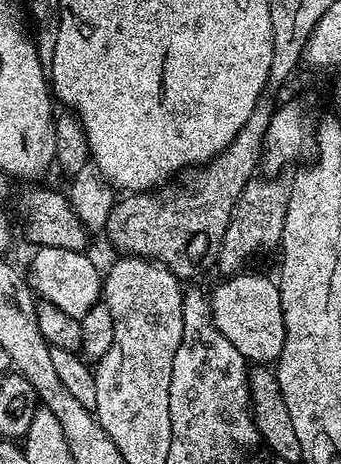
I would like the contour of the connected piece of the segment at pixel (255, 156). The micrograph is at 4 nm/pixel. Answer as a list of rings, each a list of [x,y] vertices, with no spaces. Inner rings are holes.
[[[270,97],[258,99],[242,131],[213,161],[187,170],[184,185],[188,189],[164,193],[157,201],[152,195],[124,195],[115,202],[103,232],[117,254],[147,258],[164,265],[179,279],[196,277],[215,266],[234,203],[238,203],[238,195],[242,195],[246,183],[253,180],[252,172],[258,169],[262,157],[264,136],[274,112]]]

